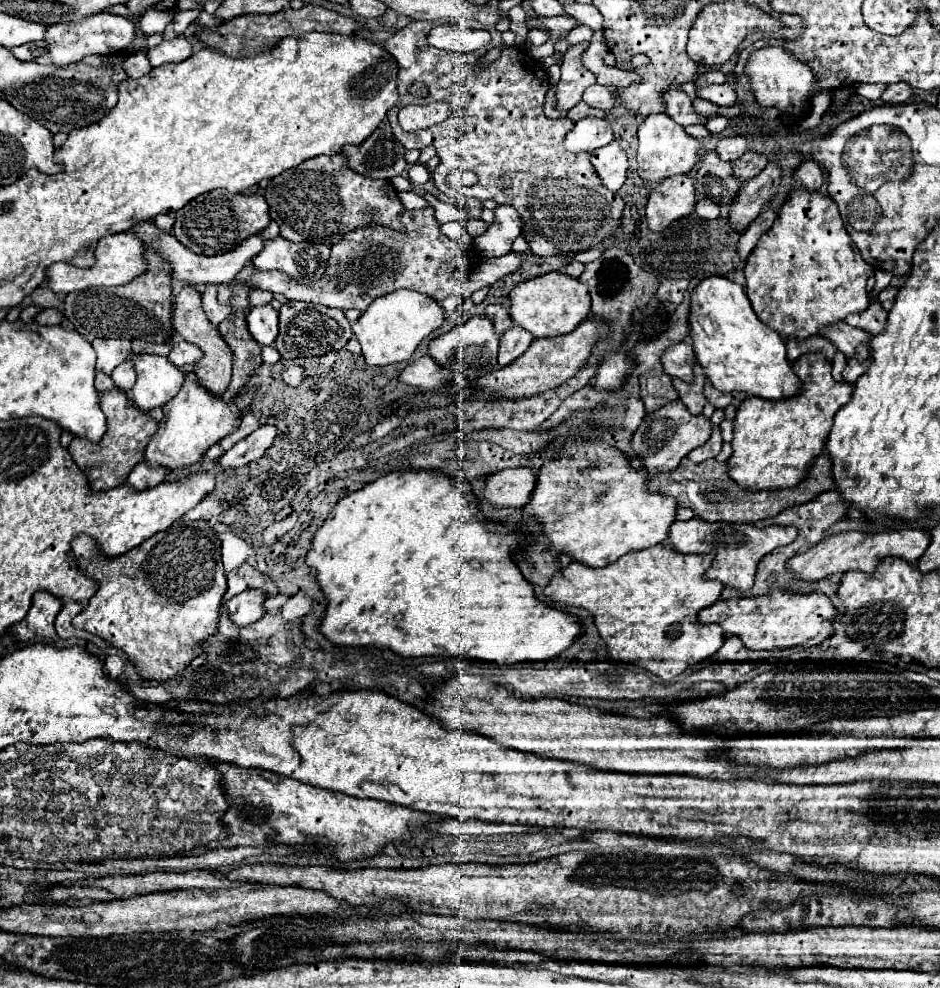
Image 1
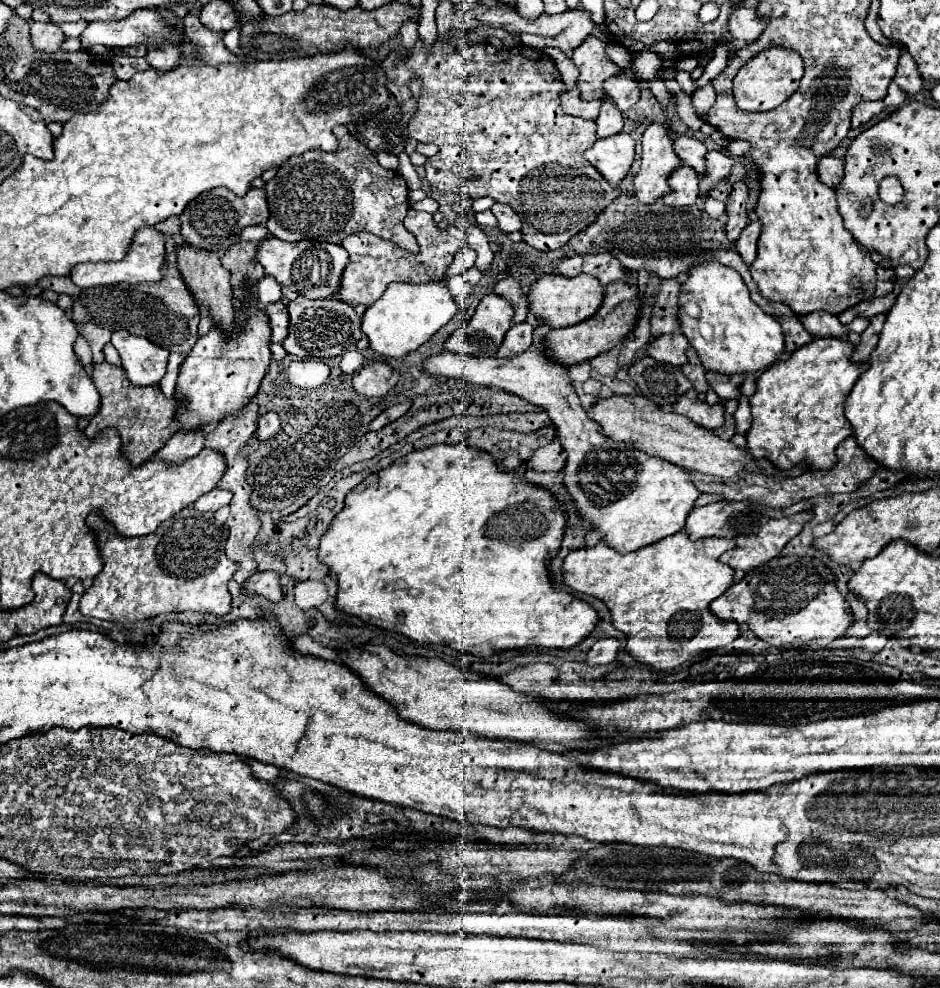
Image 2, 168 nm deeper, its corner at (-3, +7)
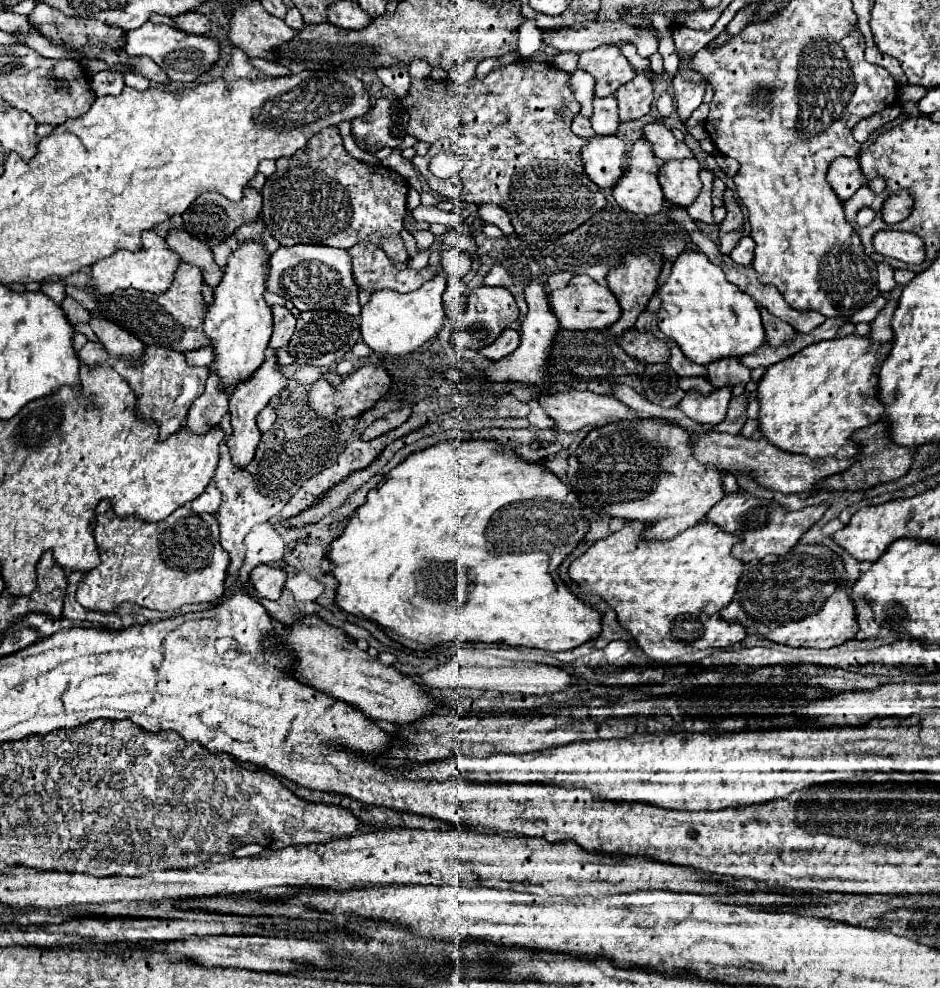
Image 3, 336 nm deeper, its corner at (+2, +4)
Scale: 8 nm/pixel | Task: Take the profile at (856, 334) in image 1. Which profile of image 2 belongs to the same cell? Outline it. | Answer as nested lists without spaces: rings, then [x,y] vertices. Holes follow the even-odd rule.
[[[814,311],[800,317],[802,325],[806,327],[812,337],[844,337],[848,333],[848,327],[838,321],[836,315],[828,311]]]

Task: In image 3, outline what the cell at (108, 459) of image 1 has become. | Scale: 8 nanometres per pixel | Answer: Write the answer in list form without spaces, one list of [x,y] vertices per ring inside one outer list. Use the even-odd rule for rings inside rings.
[[[87,342],[79,350],[79,360],[91,370],[95,370],[97,366],[111,366],[117,374],[121,374],[137,396],[137,418],[155,420],[155,424],[159,426],[159,440],[165,440],[167,436],[183,428],[183,420],[187,418],[189,406],[199,394],[203,394],[203,386],[209,376],[209,368],[187,366],[185,356],[181,352],[175,350],[171,352],[167,348],[157,348],[157,346],[145,348],[143,366],[139,366],[139,370],[135,370],[131,362],[123,362],[123,358],[111,358],[107,350],[103,350],[101,342]]]

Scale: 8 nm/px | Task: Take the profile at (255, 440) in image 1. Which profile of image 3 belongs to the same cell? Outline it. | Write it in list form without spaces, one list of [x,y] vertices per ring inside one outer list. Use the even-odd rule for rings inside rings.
[[[263,408],[263,412],[259,412],[259,416],[257,416],[257,428],[261,430],[261,432],[267,432],[273,424],[275,424],[275,410],[273,408]]]

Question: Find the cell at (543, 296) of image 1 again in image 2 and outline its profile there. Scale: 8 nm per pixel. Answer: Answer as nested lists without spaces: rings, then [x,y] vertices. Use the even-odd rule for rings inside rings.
[[[580,273],[578,277],[546,275],[544,279],[538,279],[532,285],[528,303],[530,303],[530,311],[534,315],[542,317],[548,327],[556,329],[556,327],[570,327],[570,325],[590,319],[602,305],[604,293],[606,293],[606,289],[598,283],[598,279],[594,279],[592,275],[586,275],[586,273]]]

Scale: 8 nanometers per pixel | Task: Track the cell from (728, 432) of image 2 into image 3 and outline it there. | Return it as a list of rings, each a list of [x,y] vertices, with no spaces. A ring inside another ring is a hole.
[[[737,396],[737,398],[731,398],[725,420],[717,424],[713,430],[727,432],[727,434],[739,434],[745,420],[747,420],[747,396]]]

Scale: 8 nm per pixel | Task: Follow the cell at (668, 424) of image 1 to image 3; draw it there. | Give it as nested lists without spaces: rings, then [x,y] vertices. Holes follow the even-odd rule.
[[[731,388],[713,390],[709,396],[701,396],[697,390],[689,390],[685,398],[679,402],[679,410],[699,424],[715,426],[723,422],[727,414],[727,404],[731,400]]]

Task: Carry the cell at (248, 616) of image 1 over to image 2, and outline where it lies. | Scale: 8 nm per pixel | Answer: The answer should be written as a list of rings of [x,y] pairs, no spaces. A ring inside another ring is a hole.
[[[256,571],[244,583],[246,593],[258,593],[270,601],[280,601],[284,597],[280,587],[280,575],[274,571]]]

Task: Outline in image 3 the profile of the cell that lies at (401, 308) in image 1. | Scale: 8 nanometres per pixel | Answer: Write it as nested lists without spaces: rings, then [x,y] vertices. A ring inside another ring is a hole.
[[[435,276],[425,282],[419,290],[401,294],[393,290],[377,290],[371,294],[371,300],[361,308],[361,336],[365,344],[377,354],[389,356],[405,356],[431,340],[445,324],[445,308],[443,308],[443,290],[445,278]]]

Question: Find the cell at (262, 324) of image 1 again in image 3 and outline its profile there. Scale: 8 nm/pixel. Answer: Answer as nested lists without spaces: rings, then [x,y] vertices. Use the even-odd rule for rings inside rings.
[[[273,306],[273,336],[269,348],[285,348],[295,330],[295,316],[285,306]]]

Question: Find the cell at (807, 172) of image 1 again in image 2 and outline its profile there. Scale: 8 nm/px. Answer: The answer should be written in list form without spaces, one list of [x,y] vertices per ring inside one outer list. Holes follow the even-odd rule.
[[[832,155],[822,157],[818,163],[818,175],[820,175],[822,183],[836,189],[836,185],[840,185],[840,179],[844,177],[844,161],[836,159]]]

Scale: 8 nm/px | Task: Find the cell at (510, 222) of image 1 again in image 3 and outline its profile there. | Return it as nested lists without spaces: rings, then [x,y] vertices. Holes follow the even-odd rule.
[[[483,204],[483,206],[479,206],[479,218],[485,220],[485,222],[495,224],[507,236],[513,234],[513,224],[511,224],[511,218],[509,218],[507,210],[503,210],[503,208],[495,206],[495,204]]]

